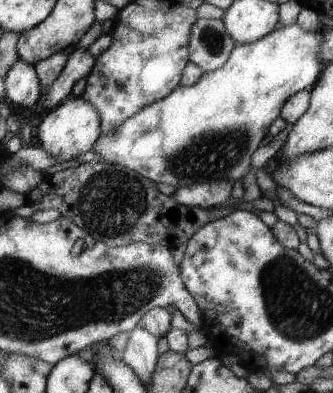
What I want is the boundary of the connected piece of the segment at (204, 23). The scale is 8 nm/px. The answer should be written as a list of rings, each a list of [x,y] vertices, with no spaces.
[[[198,18],[190,27],[188,60],[204,73],[214,71],[226,62],[234,45],[221,20]]]

